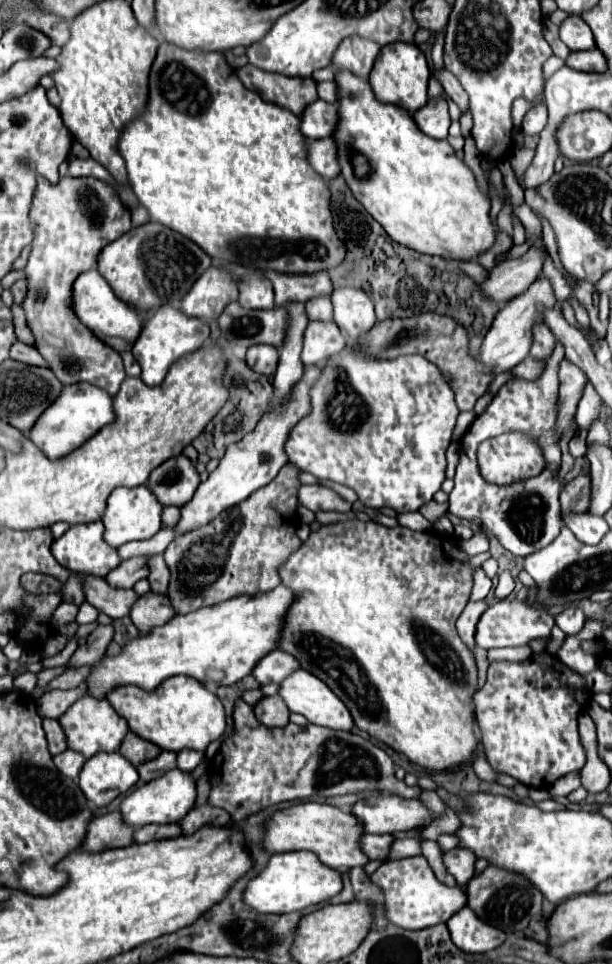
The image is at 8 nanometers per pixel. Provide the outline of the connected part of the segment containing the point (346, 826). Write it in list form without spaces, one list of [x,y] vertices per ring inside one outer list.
[[[298,803],[288,809],[278,811],[266,823],[266,849],[270,853],[288,853],[288,851],[314,851],[318,859],[332,869],[354,869],[364,867],[370,859],[360,847],[364,835],[362,823],[348,811],[326,803]]]

